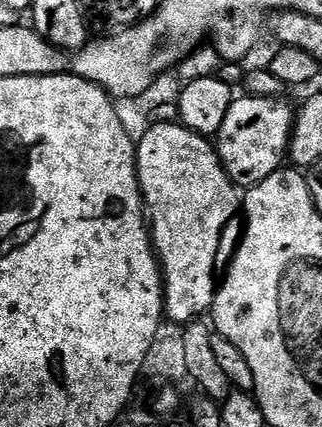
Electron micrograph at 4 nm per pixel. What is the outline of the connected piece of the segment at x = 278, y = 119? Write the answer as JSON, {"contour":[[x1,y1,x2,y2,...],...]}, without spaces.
{"contour":[[238,96,228,108,228,116,224,116,224,124,220,124,216,135,216,149,226,175,233,180,235,186,239,188,255,186,260,184,260,180,268,180,272,172,283,169,296,117,295,107,290,107,286,100,282,96,277,98]]}

